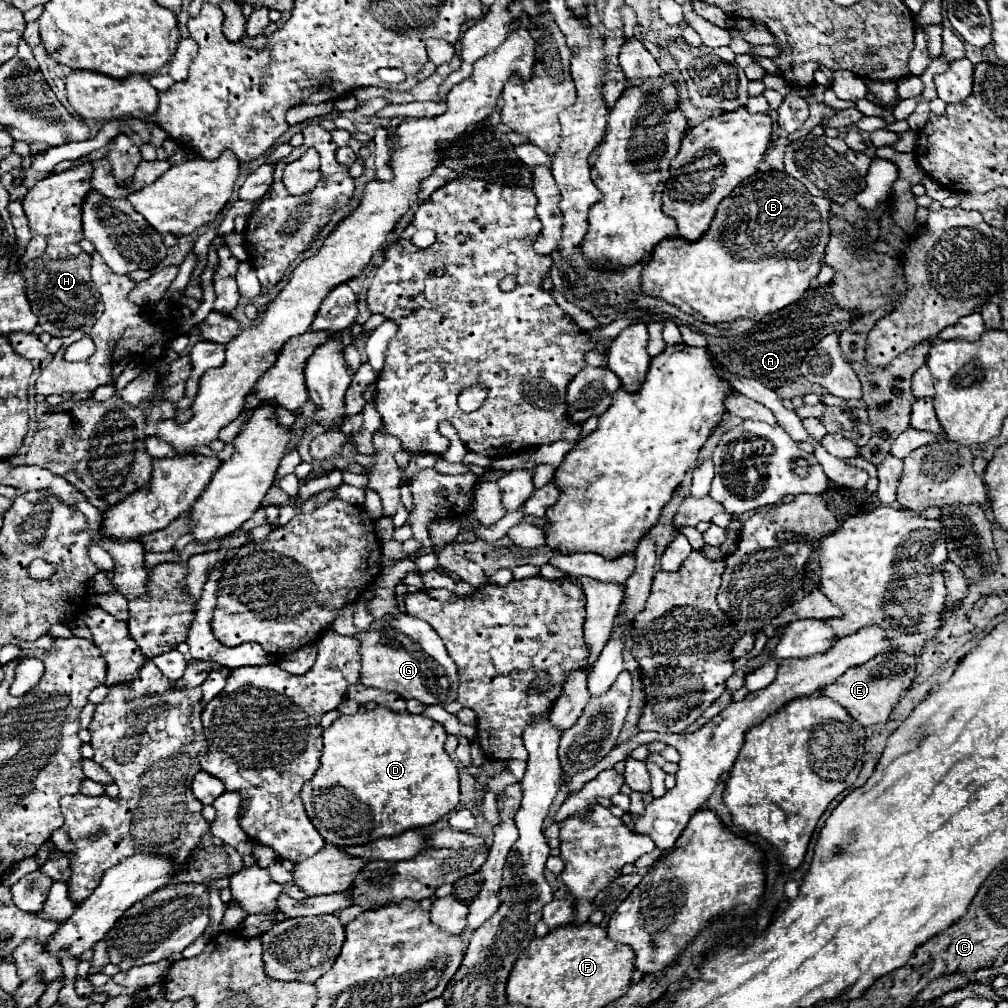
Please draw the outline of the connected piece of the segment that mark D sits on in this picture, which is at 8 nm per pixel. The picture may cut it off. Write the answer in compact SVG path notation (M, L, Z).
M377 706L373 710L365 710L365 712L357 712L353 716L341 716L337 718L329 728L323 730L323 754L321 754L321 764L317 768L317 772L313 774L313 778L309 778L303 788L301 788L301 800L305 806L305 812L309 816L309 820L313 822L313 826L317 828L317 832L323 836L325 842L335 844L339 848L347 848L347 846L357 846L357 844L367 844L371 840L377 838L385 838L385 836L399 836L401 832L409 830L409 828L423 828L429 824L435 824L439 818L443 818L445 814L453 812L455 806L459 804L459 778L457 778L457 766L451 760L451 756L445 752L443 742L447 738L447 732L441 724L435 724L429 718L423 716L415 716L415 714L395 714L383 706Z

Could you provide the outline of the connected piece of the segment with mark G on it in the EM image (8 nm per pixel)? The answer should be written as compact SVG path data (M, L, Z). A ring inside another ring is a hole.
M397 612L397 614L389 614L385 618L373 620L373 624L363 632L357 634L361 648L361 682L365 686L371 688L379 688L379 690L389 690L389 692L397 692L403 698L415 698L421 704L447 704L455 700L455 692L457 692L457 668L455 662L449 658L441 638L437 636L437 632L423 620L413 618L409 614Z

